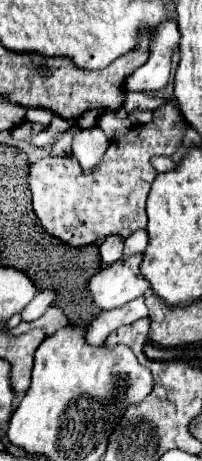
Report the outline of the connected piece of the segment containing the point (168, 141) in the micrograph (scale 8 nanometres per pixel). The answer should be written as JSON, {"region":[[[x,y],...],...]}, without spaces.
{"region":[[[166,103],[152,111],[152,121],[146,125],[134,125],[128,135],[110,139],[110,147],[100,159],[100,163],[84,171],[80,161],[74,155],[64,155],[56,159],[40,159],[30,167],[28,173],[28,185],[32,191],[32,205],[34,213],[38,215],[42,227],[70,247],[84,247],[90,243],[96,243],[98,239],[106,239],[110,235],[118,235],[122,239],[130,237],[134,231],[146,227],[146,197],[150,191],[150,183],[158,175],[158,171],[152,167],[150,159],[154,155],[174,155],[176,149],[182,145],[186,123],[182,113],[174,103]]]}

